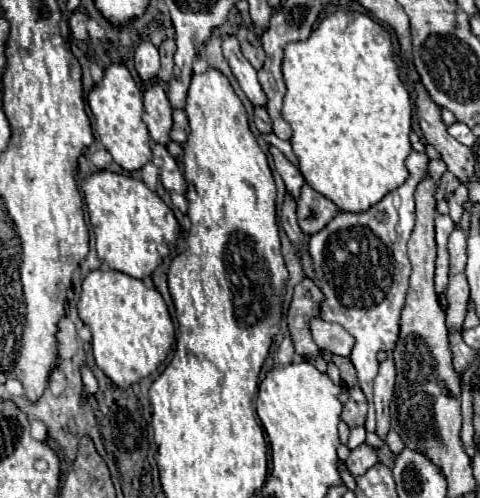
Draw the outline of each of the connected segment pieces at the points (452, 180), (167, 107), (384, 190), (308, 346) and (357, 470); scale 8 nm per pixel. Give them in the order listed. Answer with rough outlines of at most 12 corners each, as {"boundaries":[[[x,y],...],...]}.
{"boundaries":[[[447,170],[435,194],[436,201],[453,192],[459,178]],[[147,84],[143,122],[155,144],[169,144],[171,104],[165,90]],[[327,14],[285,46],[305,182],[365,212],[409,170],[391,34]],[[313,280],[295,286],[287,312],[289,332],[299,356],[325,372],[321,350],[309,332],[323,292]],[[369,444],[349,452],[347,468],[361,476],[377,464],[377,452]]]}

